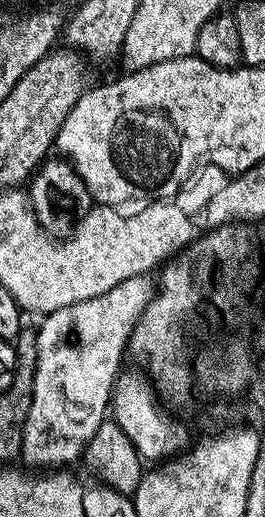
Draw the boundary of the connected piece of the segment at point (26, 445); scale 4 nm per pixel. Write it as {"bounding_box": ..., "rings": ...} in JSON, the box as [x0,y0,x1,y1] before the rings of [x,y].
{"bounding_box":[20,275,154,471],"rings":[[[142,275],[140,277],[132,277],[115,287],[111,287],[111,291],[107,291],[106,294],[99,295],[97,298],[84,299],[83,302],[72,303],[72,305],[62,307],[54,313],[44,314],[42,321],[45,322],[39,325],[37,329],[37,362],[35,363],[35,383],[33,384],[33,394],[31,395],[31,411],[27,411],[27,419],[23,427],[20,460],[22,462],[26,461],[26,463],[24,462],[26,466],[40,467],[42,470],[49,471],[54,467],[68,466],[65,465],[68,461],[73,461],[76,457],[78,460],[84,454],[86,443],[95,435],[95,431],[99,431],[102,422],[107,419],[107,414],[111,409],[113,387],[117,384],[117,378],[123,369],[123,366],[121,366],[121,356],[125,353],[125,345],[127,353],[127,346],[130,344],[133,336],[133,328],[136,327],[138,319],[143,315],[143,311],[153,302],[154,292],[154,278],[149,275]]]}

